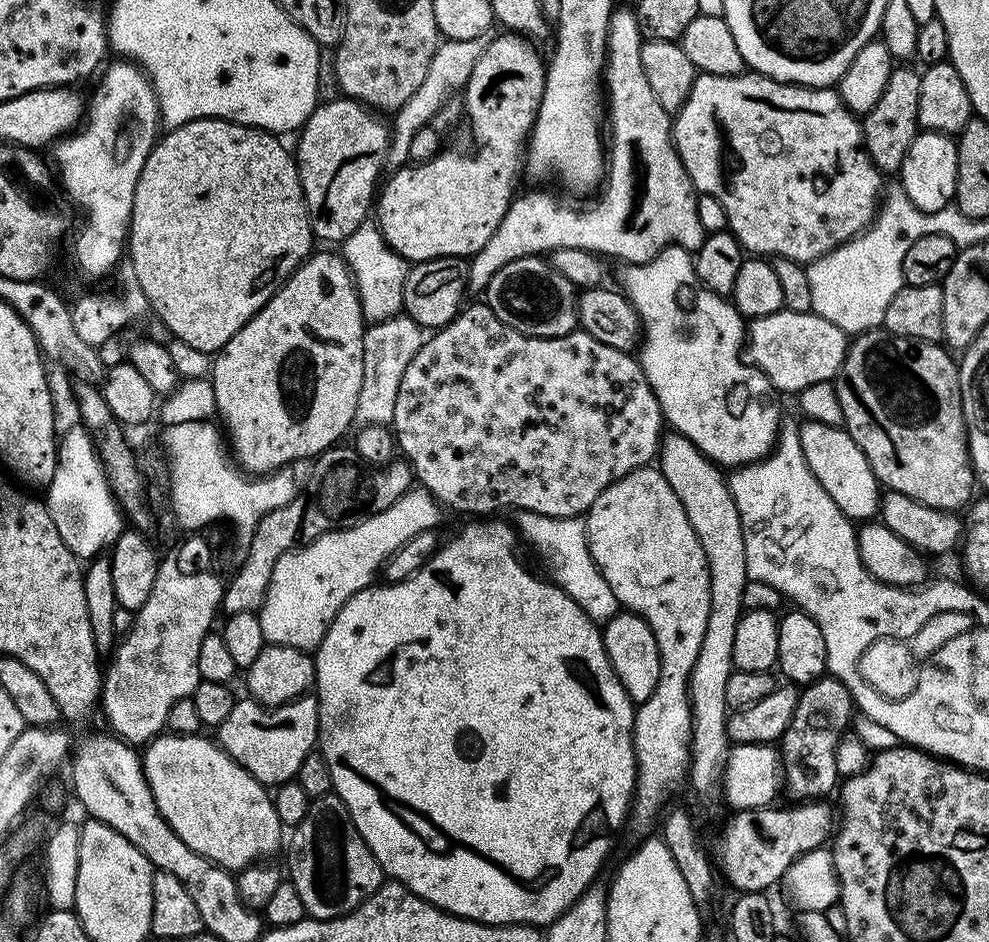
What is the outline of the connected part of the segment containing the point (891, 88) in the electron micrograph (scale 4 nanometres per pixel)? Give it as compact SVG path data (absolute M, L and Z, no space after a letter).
M893 67L890 82L886 82L886 90L882 90L882 98L878 98L874 110L863 113L864 148L881 173L895 173L898 165L906 158L906 150L910 150L910 142L914 142L920 128L918 122L919 89L920 72L917 69Z

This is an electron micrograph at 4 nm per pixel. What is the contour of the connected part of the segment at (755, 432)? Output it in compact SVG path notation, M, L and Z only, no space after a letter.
M665 250L655 256L648 264L630 264L621 267L620 280L622 291L628 297L630 303L636 308L642 325L642 343L638 349L638 359L654 394L660 403L660 410L664 413L664 419L669 425L673 424L675 431L685 436L700 452L717 465L732 464L731 466L743 466L754 464L757 460L765 459L777 447L776 435L780 432L780 408L776 405L777 393L772 387L770 378L762 374L762 370L755 364L745 359L746 352L746 320L741 316L731 299L711 292L705 284L696 276L694 260L689 253L683 250Z

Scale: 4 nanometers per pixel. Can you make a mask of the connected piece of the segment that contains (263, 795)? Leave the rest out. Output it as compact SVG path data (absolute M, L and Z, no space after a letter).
M161 734L151 741L143 749L142 763L144 766L144 777L148 780L148 785L152 791L154 802L160 811L160 817L168 823L170 827L178 834L178 838L182 838L182 842L186 842L186 846L190 846L190 850L194 850L198 854L202 854L207 860L213 860L215 864L229 870L239 870L248 867L249 864L255 864L261 858L268 858L272 851L280 844L280 832L282 833L282 825L278 814L272 805L272 796L269 789L256 781L247 770L238 762L234 762L234 758L230 758L228 753L220 747L215 739L207 740L204 734L194 736L177 736L175 734Z

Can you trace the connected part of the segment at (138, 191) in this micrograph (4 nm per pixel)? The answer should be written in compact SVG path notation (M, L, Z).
M192 120L188 124L165 131L157 139L142 166L138 186L134 190L130 235L126 240L127 251L132 251L130 263L142 290L145 291L151 311L160 315L161 322L169 328L173 337L181 339L195 350L215 354L224 348L226 342L230 342L230 338L234 338L234 334L238 334L238 330L242 330L242 326L246 326L246 322L250 322L250 318L258 310L262 310L262 306L266 306L268 299L314 251L314 237L304 201L304 191L300 185L300 172L296 169L293 153L289 149L287 152L276 140L279 139L271 132L250 128L246 124L236 124L233 120Z

